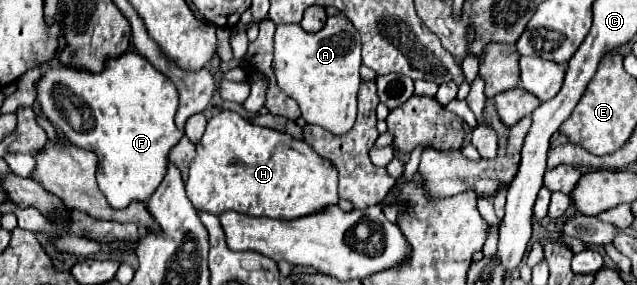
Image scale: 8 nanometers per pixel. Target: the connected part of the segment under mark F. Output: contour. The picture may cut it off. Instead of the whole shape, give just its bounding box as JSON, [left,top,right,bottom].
[37,52,181,208]

